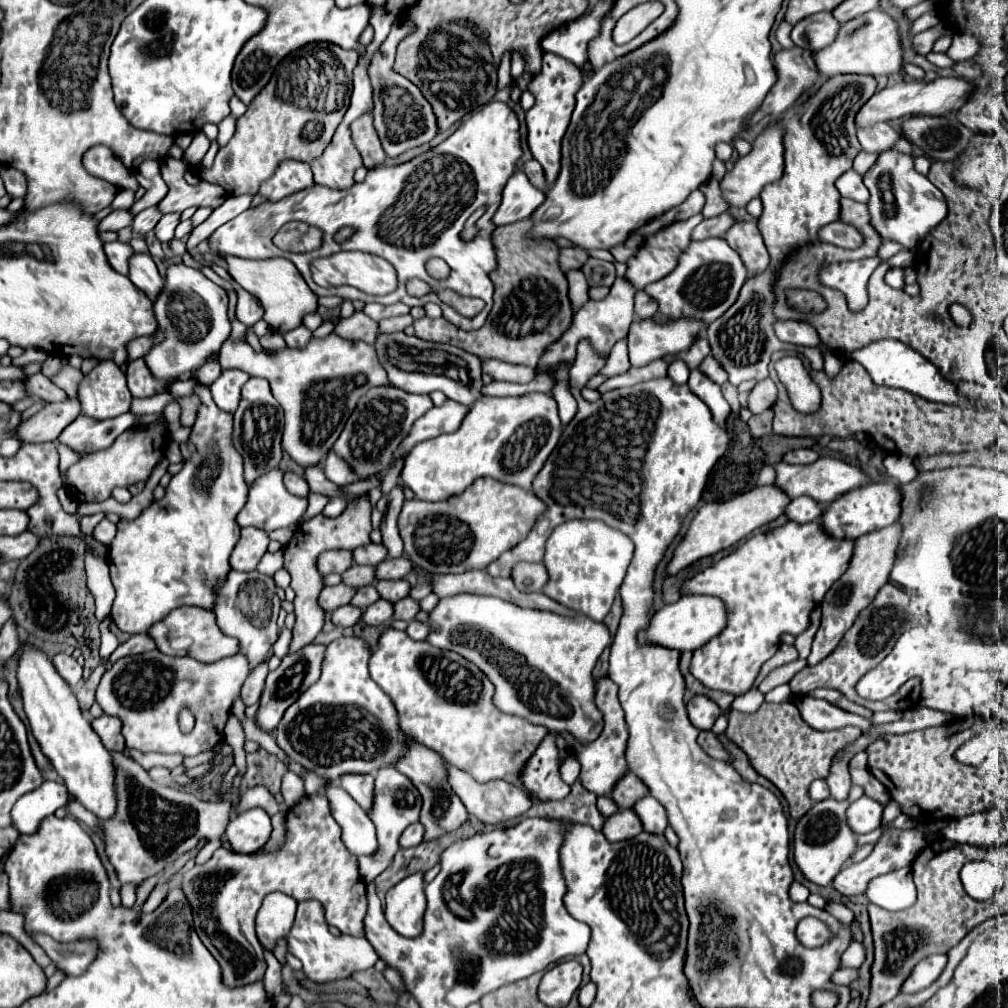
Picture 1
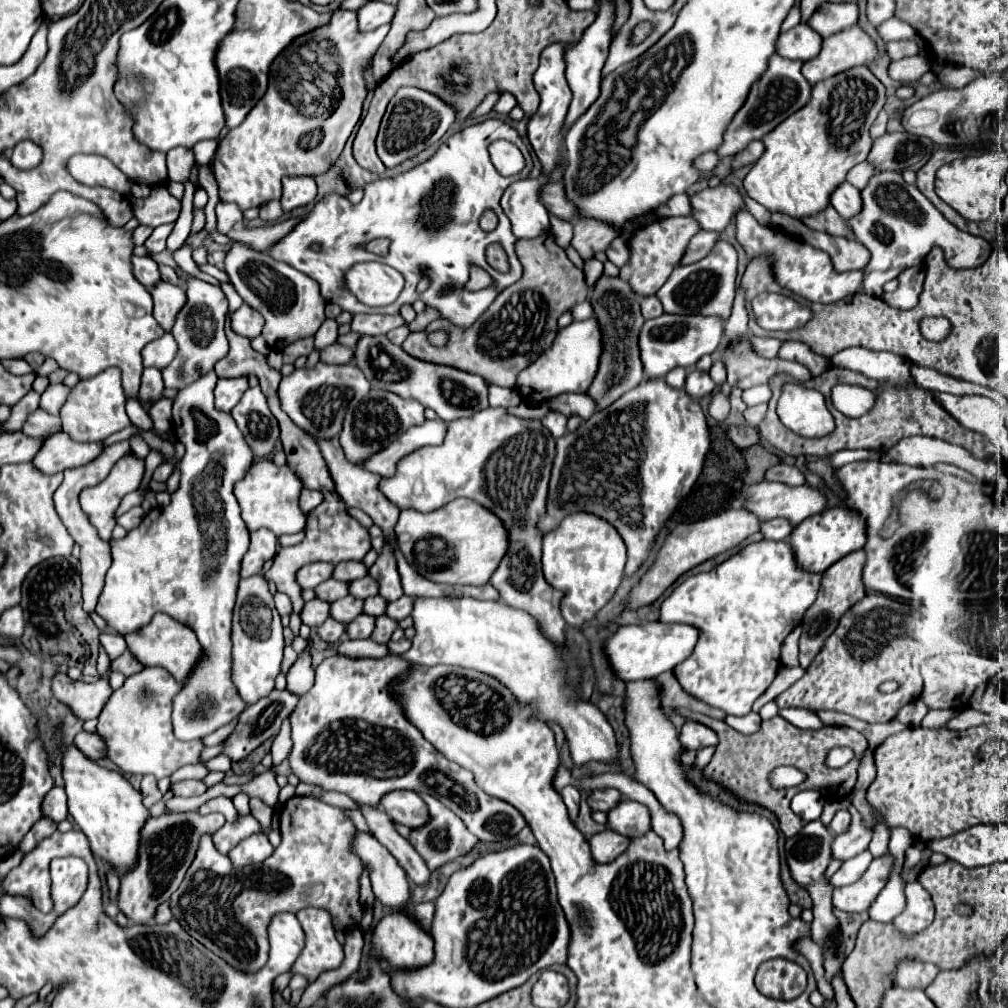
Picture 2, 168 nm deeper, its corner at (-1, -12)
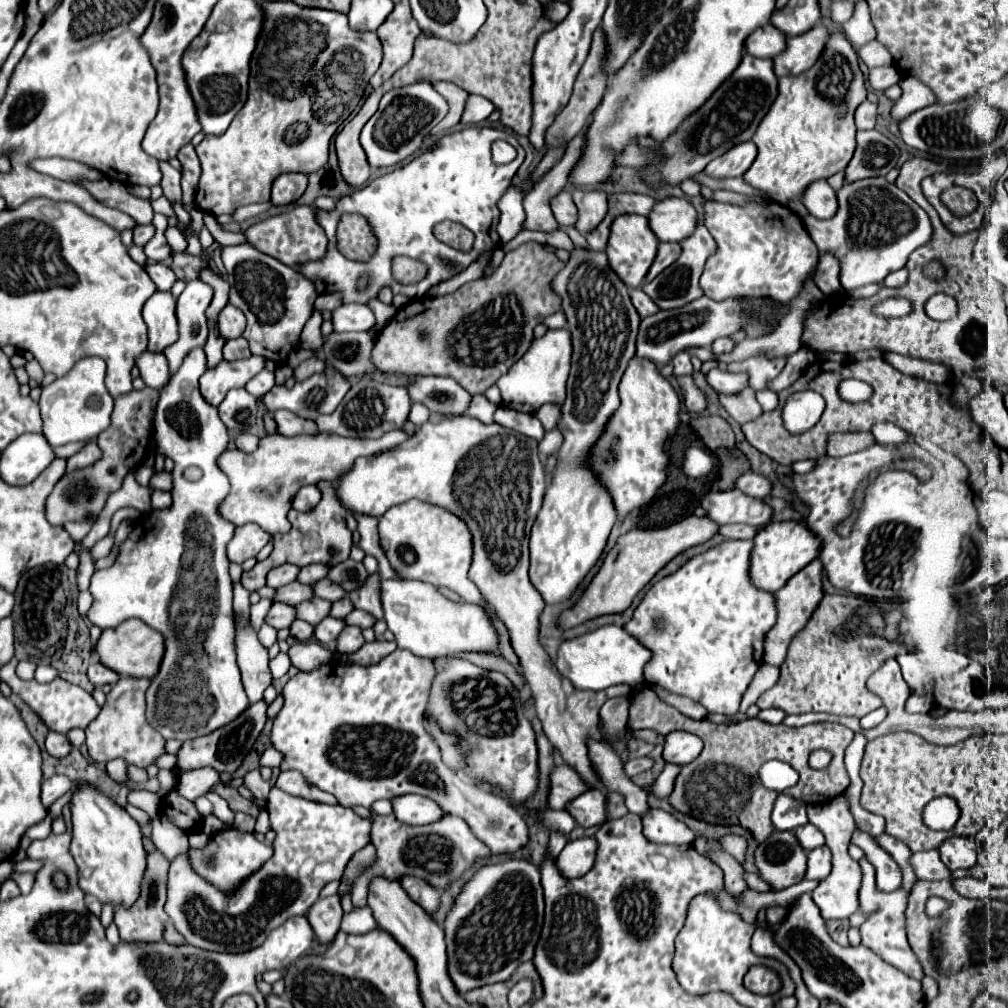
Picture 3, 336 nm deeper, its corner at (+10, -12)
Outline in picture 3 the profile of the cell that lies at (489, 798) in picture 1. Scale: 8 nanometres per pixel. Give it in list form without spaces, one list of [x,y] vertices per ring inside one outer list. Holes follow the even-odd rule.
[[[396,650],[392,652],[390,656],[386,656],[384,660],[380,660],[378,664],[374,666],[356,666],[356,664],[324,664],[316,670],[310,670],[310,672],[298,672],[294,678],[288,680],[288,684],[284,686],[284,708],[280,710],[280,714],[276,716],[274,720],[274,726],[272,726],[272,746],[282,752],[284,760],[280,764],[280,770],[286,772],[286,770],[298,770],[302,772],[302,776],[306,778],[308,784],[312,786],[318,786],[320,790],[328,792],[328,794],[334,794],[338,798],[338,802],[342,806],[366,806],[370,808],[372,802],[376,800],[390,800],[394,796],[402,796],[402,794],[420,794],[420,796],[426,796],[426,798],[432,798],[436,804],[440,804],[448,814],[454,814],[454,816],[460,816],[468,822],[472,834],[476,834],[476,838],[480,838],[494,854],[500,854],[500,852],[516,852],[518,848],[522,848],[526,842],[528,842],[528,828],[526,828],[526,822],[522,820],[520,812],[516,808],[512,808],[508,802],[504,802],[502,798],[490,794],[488,790],[482,790],[470,782],[462,782],[458,778],[458,772],[448,768],[442,758],[440,758],[440,750],[438,746],[432,742],[432,736],[428,734],[428,730],[424,728],[424,708],[426,708],[426,700],[428,700],[428,690],[430,690],[430,682],[434,678],[434,664],[432,660],[426,660],[426,658],[418,658],[414,656],[412,652],[408,650]]]

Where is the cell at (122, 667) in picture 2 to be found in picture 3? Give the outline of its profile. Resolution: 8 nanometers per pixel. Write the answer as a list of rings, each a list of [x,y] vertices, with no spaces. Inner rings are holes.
[[[92,662],[88,668],[88,678],[92,684],[102,686],[102,684],[116,684],[120,674],[116,674],[114,670],[108,670],[108,666],[104,666],[102,662]]]

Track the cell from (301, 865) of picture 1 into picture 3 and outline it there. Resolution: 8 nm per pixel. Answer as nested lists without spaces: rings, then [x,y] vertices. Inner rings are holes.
[[[274,786],[268,796],[266,810],[270,814],[272,830],[276,830],[276,838],[272,844],[274,854],[268,862],[264,862],[260,866],[260,870],[252,872],[230,894],[216,890],[216,886],[210,886],[204,878],[200,878],[200,874],[196,874],[196,870],[192,870],[192,866],[188,862],[188,852],[178,854],[172,860],[170,874],[168,874],[168,900],[166,900],[164,910],[170,916],[170,920],[174,922],[176,930],[186,938],[188,944],[192,944],[196,948],[204,948],[204,950],[214,950],[214,952],[248,952],[248,950],[258,948],[266,940],[266,936],[276,926],[280,926],[284,920],[288,920],[290,916],[306,914],[310,910],[310,906],[318,900],[320,890],[328,882],[340,880],[342,872],[344,872],[348,860],[354,856],[354,852],[358,852],[362,846],[366,846],[370,842],[368,832],[370,832],[372,824],[368,820],[360,818],[352,808],[344,808],[340,804],[330,806],[330,804],[310,802],[310,800],[304,800],[298,796],[290,796]]]

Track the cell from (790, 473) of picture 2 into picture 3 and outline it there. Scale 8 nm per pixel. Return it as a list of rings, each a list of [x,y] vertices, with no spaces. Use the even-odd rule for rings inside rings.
[[[746,472],[736,480],[736,488],[754,498],[764,498],[772,492],[772,482],[756,472]]]

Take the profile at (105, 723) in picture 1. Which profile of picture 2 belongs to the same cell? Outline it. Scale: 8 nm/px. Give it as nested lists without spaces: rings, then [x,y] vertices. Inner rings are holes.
[[[81,730],[81,732],[75,736],[73,744],[75,744],[87,758],[91,758],[91,760],[99,760],[99,758],[103,758],[103,756],[107,754],[107,752],[103,750],[103,740],[99,738],[99,734],[91,734],[91,732]]]

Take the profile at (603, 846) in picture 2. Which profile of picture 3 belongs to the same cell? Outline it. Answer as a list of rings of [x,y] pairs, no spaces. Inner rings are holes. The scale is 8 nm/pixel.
[[[584,836],[578,840],[570,840],[558,854],[558,868],[566,878],[584,876],[594,866],[596,850],[598,850],[596,838]]]

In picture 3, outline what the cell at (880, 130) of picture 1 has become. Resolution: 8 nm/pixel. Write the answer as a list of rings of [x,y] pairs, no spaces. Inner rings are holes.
[[[862,102],[860,108],[856,110],[856,126],[858,130],[872,130],[876,126],[876,114],[878,114],[878,104],[874,102]]]

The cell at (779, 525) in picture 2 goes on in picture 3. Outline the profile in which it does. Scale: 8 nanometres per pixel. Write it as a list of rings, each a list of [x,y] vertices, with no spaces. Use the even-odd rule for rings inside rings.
[[[726,524],[720,528],[720,534],[726,538],[740,538],[740,540],[752,540],[758,534],[758,528],[748,524]]]

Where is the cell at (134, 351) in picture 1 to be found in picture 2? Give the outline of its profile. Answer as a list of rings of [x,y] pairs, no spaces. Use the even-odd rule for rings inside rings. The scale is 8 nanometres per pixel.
[[[165,334],[159,340],[147,344],[141,354],[143,354],[143,366],[153,366],[163,370],[175,356],[175,340],[171,334]]]

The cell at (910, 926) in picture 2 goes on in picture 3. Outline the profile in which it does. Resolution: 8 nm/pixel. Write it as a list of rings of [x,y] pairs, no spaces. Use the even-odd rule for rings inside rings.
[[[860,858],[860,866],[862,866],[862,888],[860,888],[860,910],[868,914],[868,920],[860,926],[860,934],[862,934],[862,944],[868,946],[870,950],[874,950],[884,962],[892,964],[894,968],[902,970],[906,976],[914,978],[914,980],[922,980],[924,978],[924,970],[920,966],[920,960],[916,958],[916,954],[912,952],[912,948],[908,946],[908,938],[906,938],[906,922],[904,922],[904,910],[908,906],[908,892],[904,888],[898,888],[894,892],[878,892],[874,878],[876,878],[876,870],[874,866],[868,862],[868,858]]]

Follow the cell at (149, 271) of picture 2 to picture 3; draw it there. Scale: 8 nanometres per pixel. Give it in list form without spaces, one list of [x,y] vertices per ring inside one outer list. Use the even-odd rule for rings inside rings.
[[[144,264],[144,270],[152,278],[152,282],[156,284],[158,290],[170,290],[172,284],[176,282],[174,272],[164,264]]]

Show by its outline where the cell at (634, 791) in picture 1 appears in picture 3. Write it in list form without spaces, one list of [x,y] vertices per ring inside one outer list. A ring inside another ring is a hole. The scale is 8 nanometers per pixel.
[[[556,766],[550,774],[552,780],[552,792],[550,792],[550,808],[552,810],[564,810],[572,798],[578,798],[586,790],[592,790],[588,782],[570,766]]]

